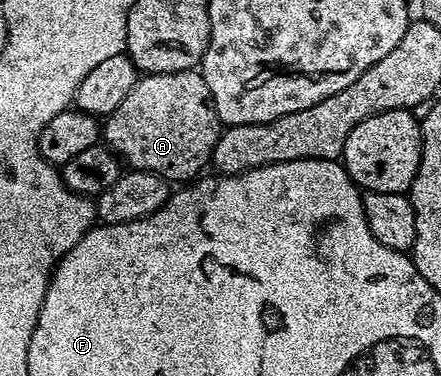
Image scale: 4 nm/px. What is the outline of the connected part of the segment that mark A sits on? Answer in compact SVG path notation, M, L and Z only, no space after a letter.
M198 70L143 75L136 86L128 90L124 102L120 102L120 106L116 106L116 110L112 110L104 120L105 143L133 171L151 172L171 182L193 181L203 171L201 168L211 163L219 131L220 121L214 109L212 94L208 90L208 82L204 82Z

